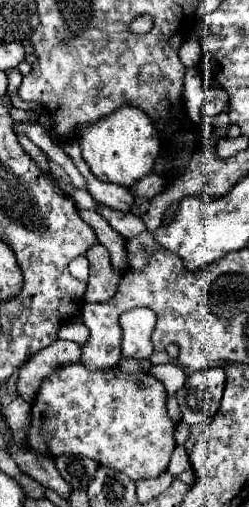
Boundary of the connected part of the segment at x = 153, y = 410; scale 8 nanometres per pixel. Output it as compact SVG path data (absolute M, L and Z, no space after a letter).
M81 361L67 363L55 369L49 377L45 377L37 399L31 409L31 425L25 435L25 445L35 455L43 457L61 457L61 455L79 455L89 457L101 467L113 469L117 473L125 473L131 481L151 479L167 471L173 449L177 447L173 433L175 423L169 419L167 409L167 391L161 381L157 381L151 373L125 373L119 367L111 369L87 369Z

